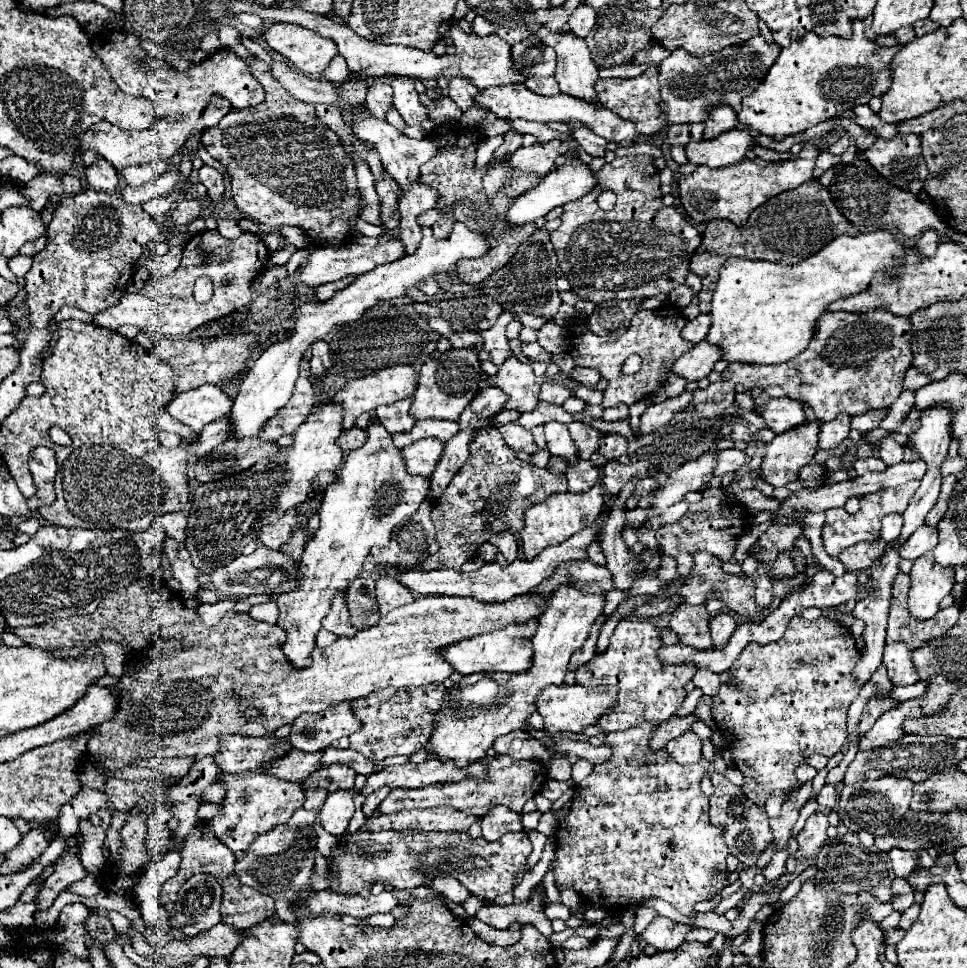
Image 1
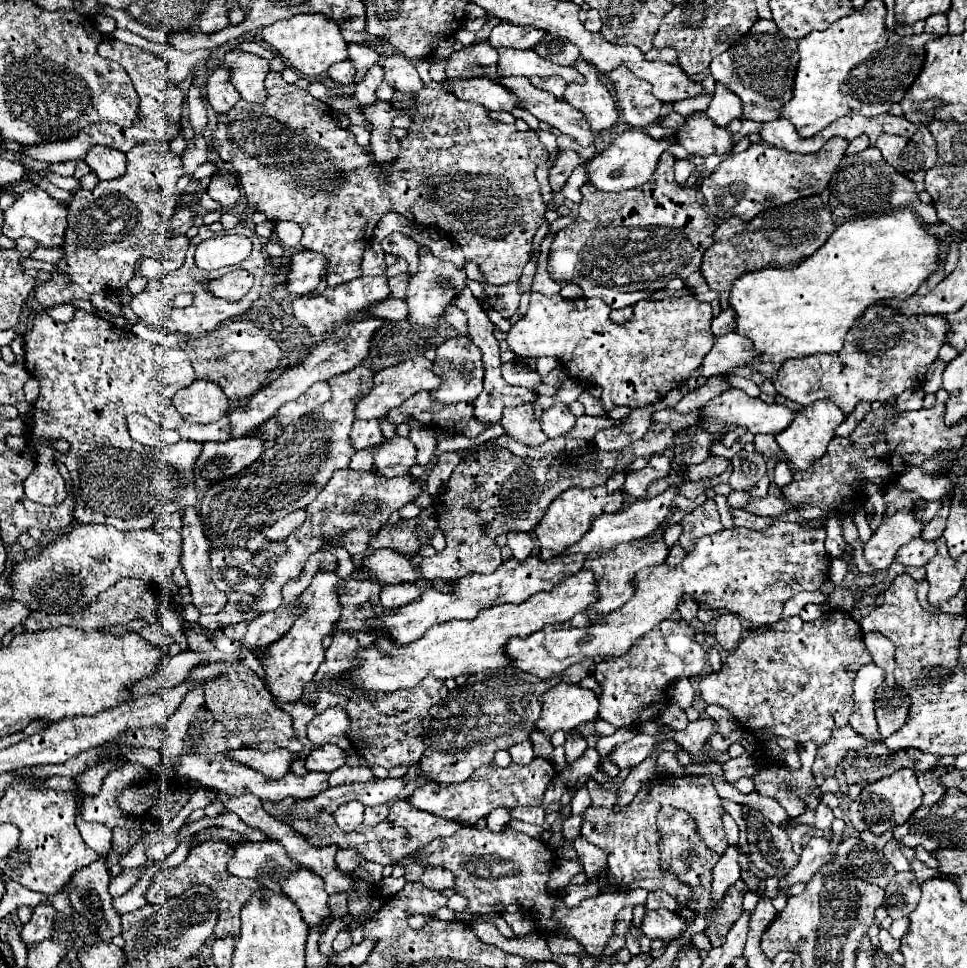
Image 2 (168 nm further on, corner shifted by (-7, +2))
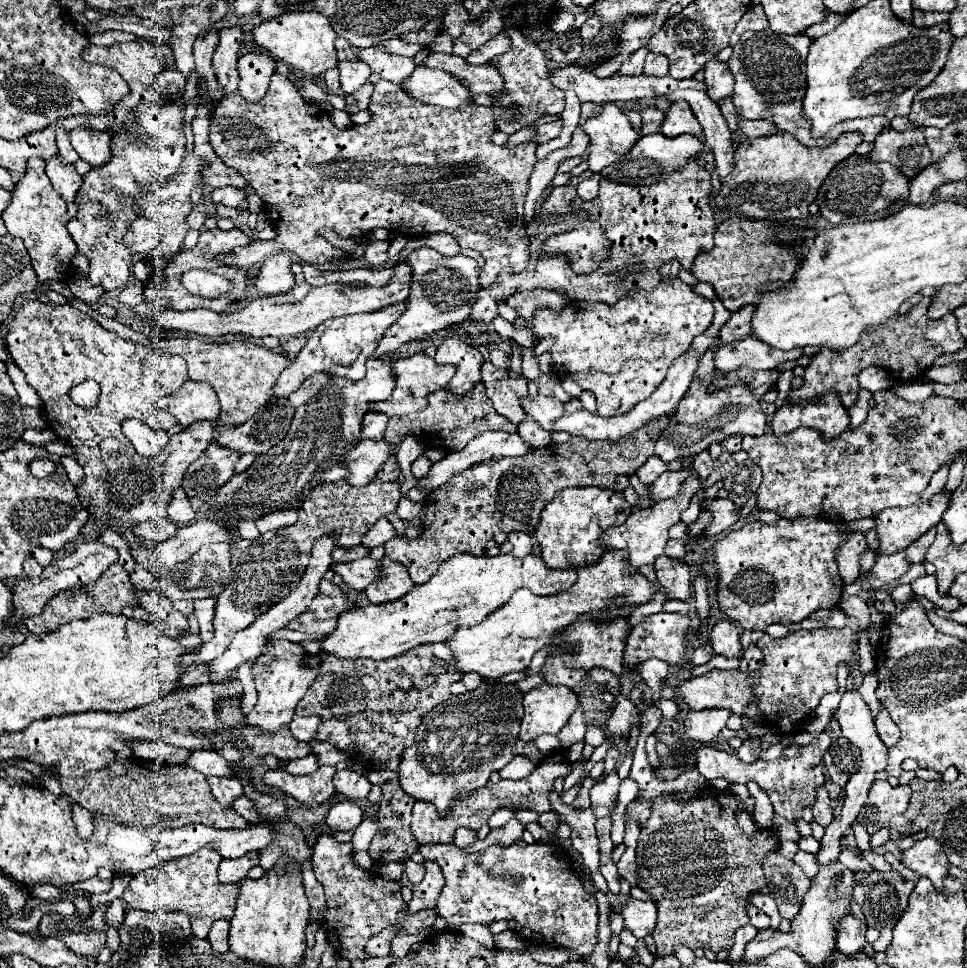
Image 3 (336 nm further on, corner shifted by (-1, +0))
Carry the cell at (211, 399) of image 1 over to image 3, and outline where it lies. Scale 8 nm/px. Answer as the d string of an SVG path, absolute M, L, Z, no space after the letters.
M187 380L177 392L157 400L159 410L171 412L181 426L191 426L201 420L217 420L217 394L209 384Z

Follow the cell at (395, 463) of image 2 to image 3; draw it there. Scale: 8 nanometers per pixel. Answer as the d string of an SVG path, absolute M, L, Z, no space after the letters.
M361 438L347 456L341 458L341 464L347 468L347 482L353 486L365 486L375 476L379 466L389 458L389 444L385 440L367 440Z

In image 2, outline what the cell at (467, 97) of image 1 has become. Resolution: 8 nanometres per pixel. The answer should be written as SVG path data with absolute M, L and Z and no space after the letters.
M485 40L477 46L465 46L459 52L453 52L447 58L447 78L465 80L465 78L483 78L485 66L493 66L497 62L495 48Z

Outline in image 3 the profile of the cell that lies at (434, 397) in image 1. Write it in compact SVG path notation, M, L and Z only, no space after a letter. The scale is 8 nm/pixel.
M447 338L435 354L439 364L457 364L457 372L453 380L449 382L449 388L453 394L465 394L481 380L481 366L483 366L483 356L477 348L471 344L457 340L457 338Z

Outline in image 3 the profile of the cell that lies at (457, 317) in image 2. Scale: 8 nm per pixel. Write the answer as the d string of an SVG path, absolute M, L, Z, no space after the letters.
M477 346L477 350L485 356L485 364L481 368L483 382L487 388L487 396L493 402L493 408L511 420L513 424L519 424L525 416L521 408L521 398L527 396L527 380L519 374L515 374L509 368L497 368L489 361L489 352L486 346Z

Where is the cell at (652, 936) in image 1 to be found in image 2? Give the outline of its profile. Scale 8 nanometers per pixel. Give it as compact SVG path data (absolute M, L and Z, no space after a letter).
M665 908L647 910L641 928L641 932L651 940L663 940L663 942L679 938L685 930L687 930L687 920L677 912L669 912Z

